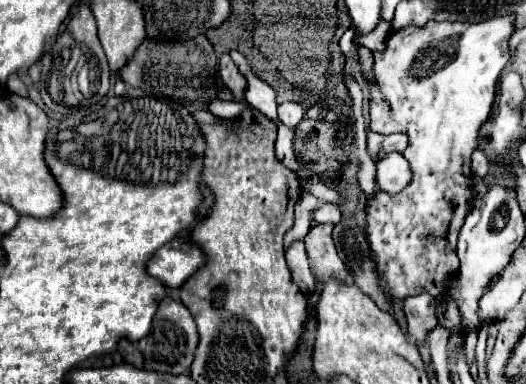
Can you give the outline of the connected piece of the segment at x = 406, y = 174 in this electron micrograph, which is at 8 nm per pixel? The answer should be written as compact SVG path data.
M390 152L376 162L376 184L386 192L400 192L412 180L410 166L400 152Z

